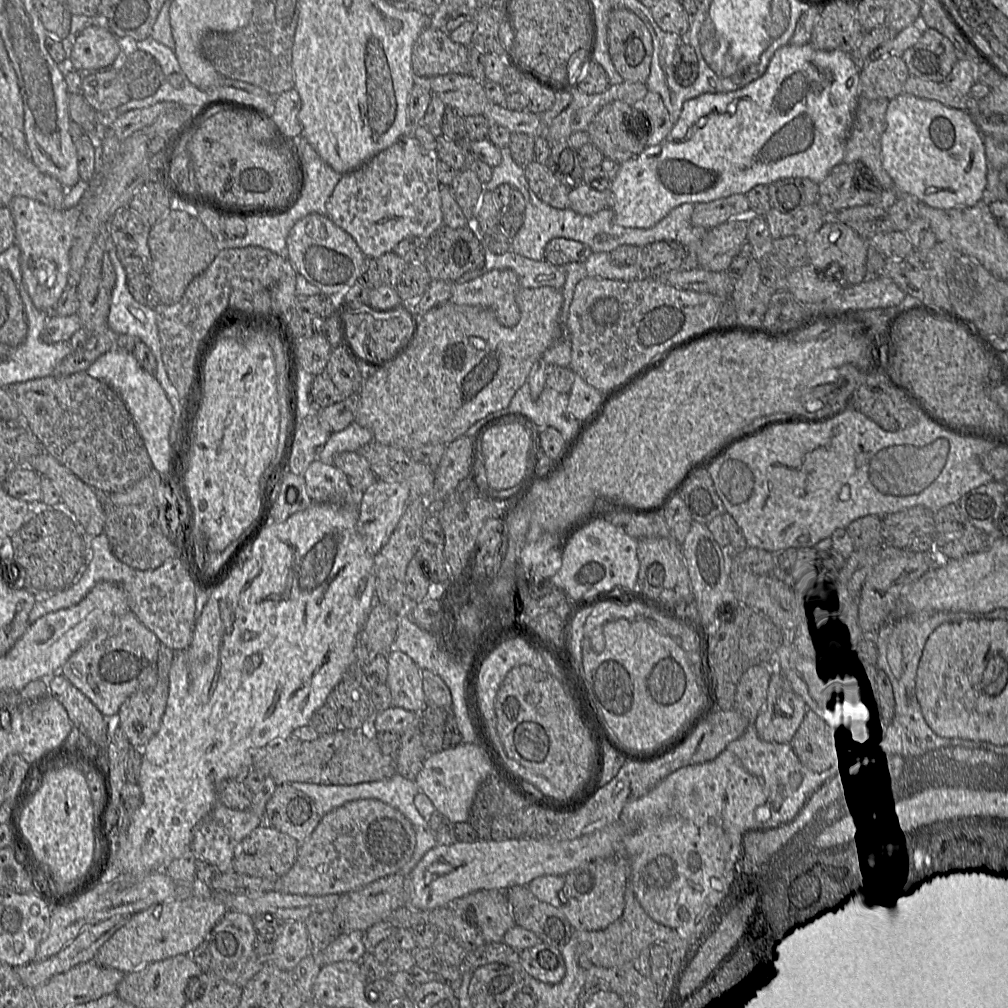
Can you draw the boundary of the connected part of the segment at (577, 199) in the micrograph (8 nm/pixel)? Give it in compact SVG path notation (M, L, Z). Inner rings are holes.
M582 183L568 194L569 208L581 215L591 215L611 208L613 196L609 189L597 191Z

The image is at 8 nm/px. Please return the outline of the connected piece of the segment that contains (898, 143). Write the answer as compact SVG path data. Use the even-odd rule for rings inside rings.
M901 93L889 100L885 118L886 129L881 136L882 166L891 177L897 192L912 195L932 208L944 210L973 207L988 199L983 134L967 112L949 108L935 100Z

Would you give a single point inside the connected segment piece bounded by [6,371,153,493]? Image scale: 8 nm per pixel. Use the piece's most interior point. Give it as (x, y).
(80, 421)

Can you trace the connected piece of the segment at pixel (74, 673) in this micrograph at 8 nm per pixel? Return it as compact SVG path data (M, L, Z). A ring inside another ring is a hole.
M129 611L116 617L108 627L98 627L59 672L88 697L103 716L113 716L130 695L156 684L159 647L156 635Z

